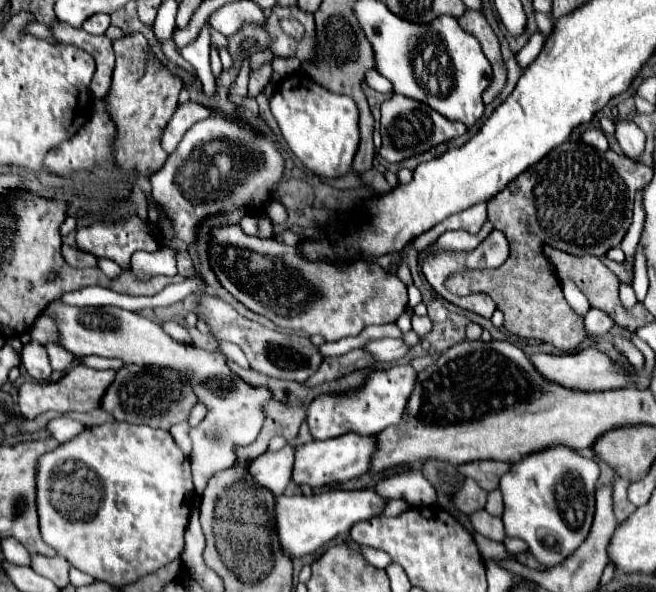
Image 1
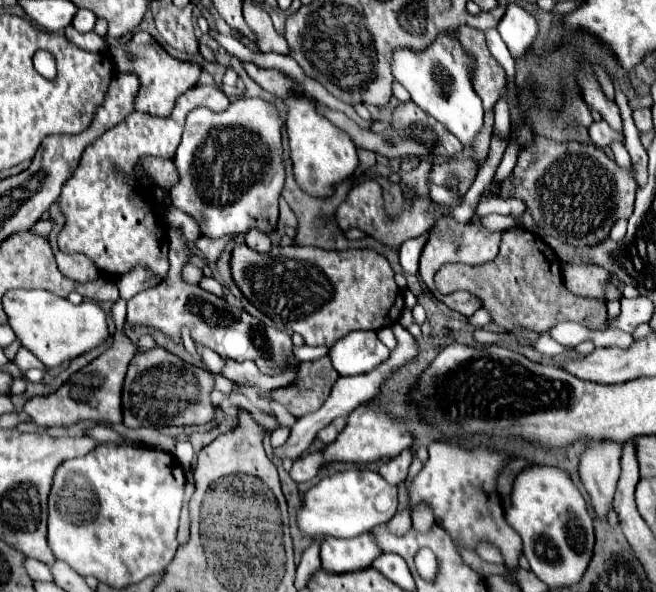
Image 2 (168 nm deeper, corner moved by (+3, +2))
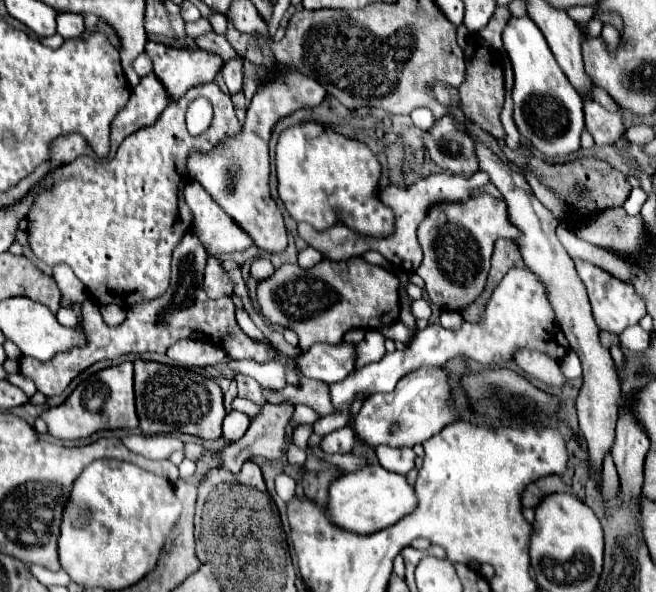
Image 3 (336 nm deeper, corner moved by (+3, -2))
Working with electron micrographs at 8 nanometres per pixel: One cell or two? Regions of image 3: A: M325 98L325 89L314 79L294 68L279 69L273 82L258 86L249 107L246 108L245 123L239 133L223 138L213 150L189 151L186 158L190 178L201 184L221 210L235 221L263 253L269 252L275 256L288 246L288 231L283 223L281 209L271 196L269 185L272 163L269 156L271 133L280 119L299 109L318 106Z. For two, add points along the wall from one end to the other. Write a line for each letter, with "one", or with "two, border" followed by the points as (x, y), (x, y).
A: one

